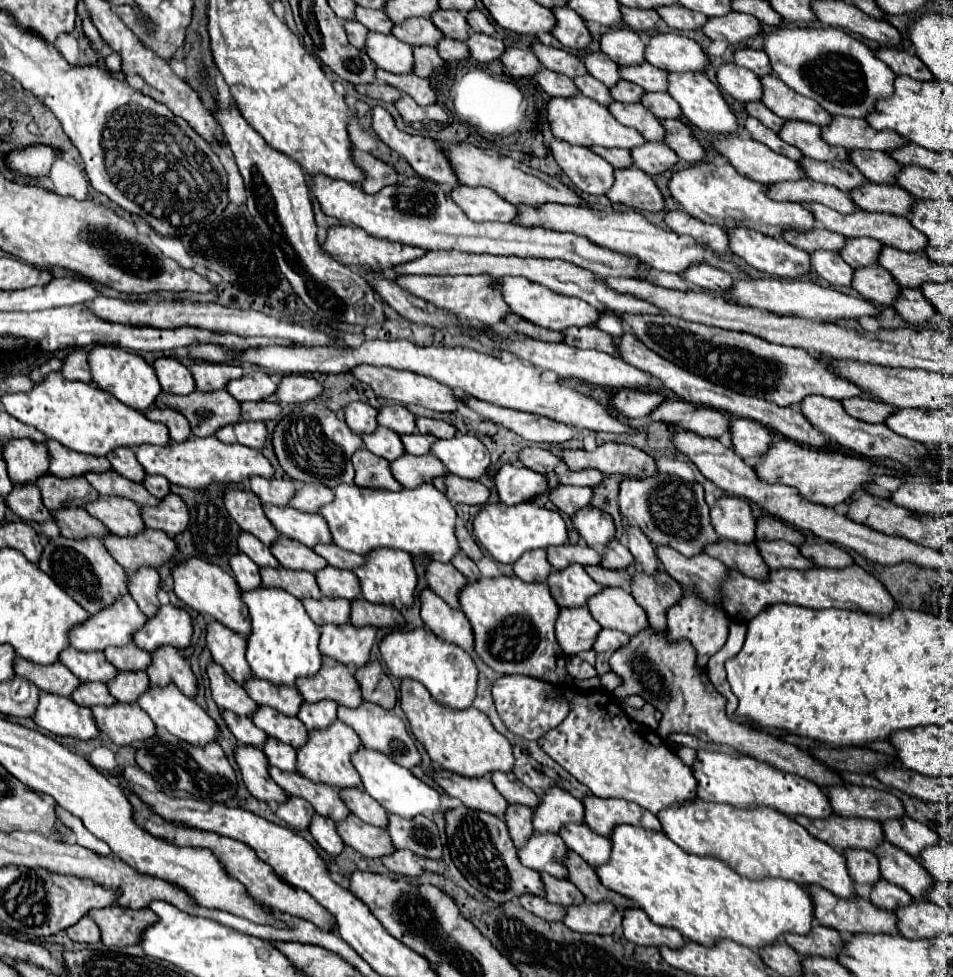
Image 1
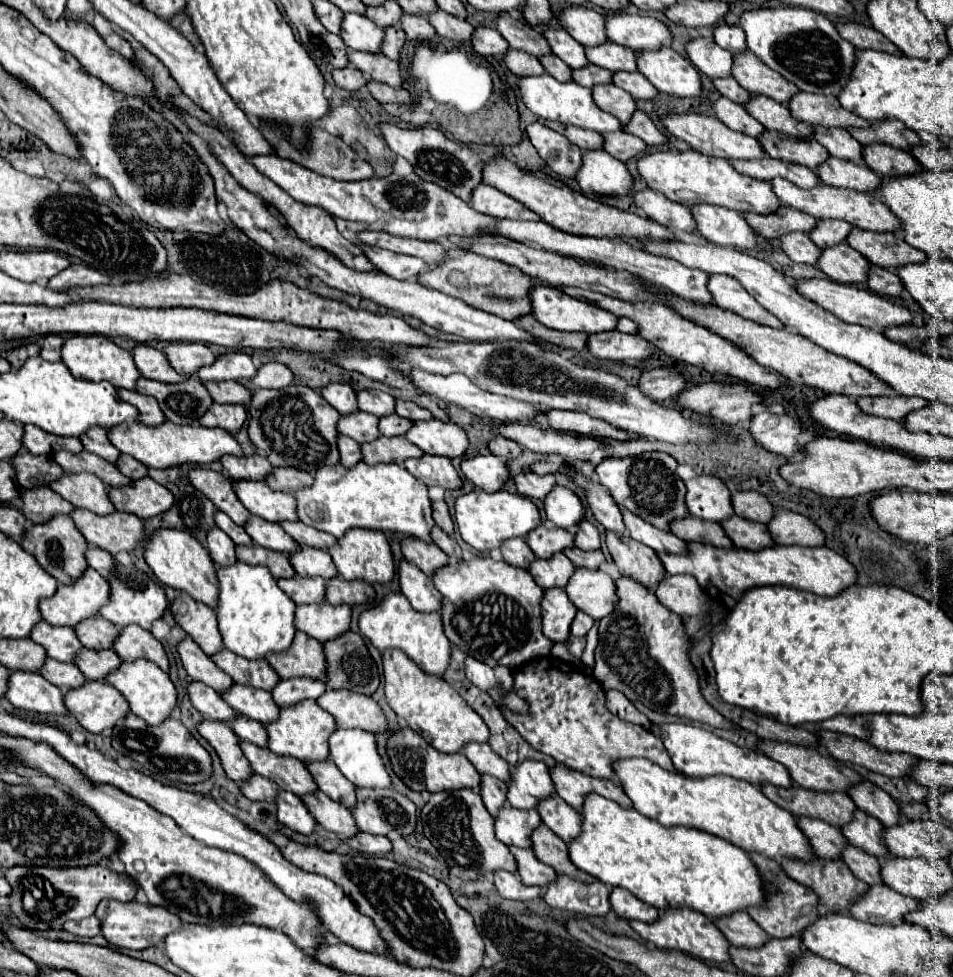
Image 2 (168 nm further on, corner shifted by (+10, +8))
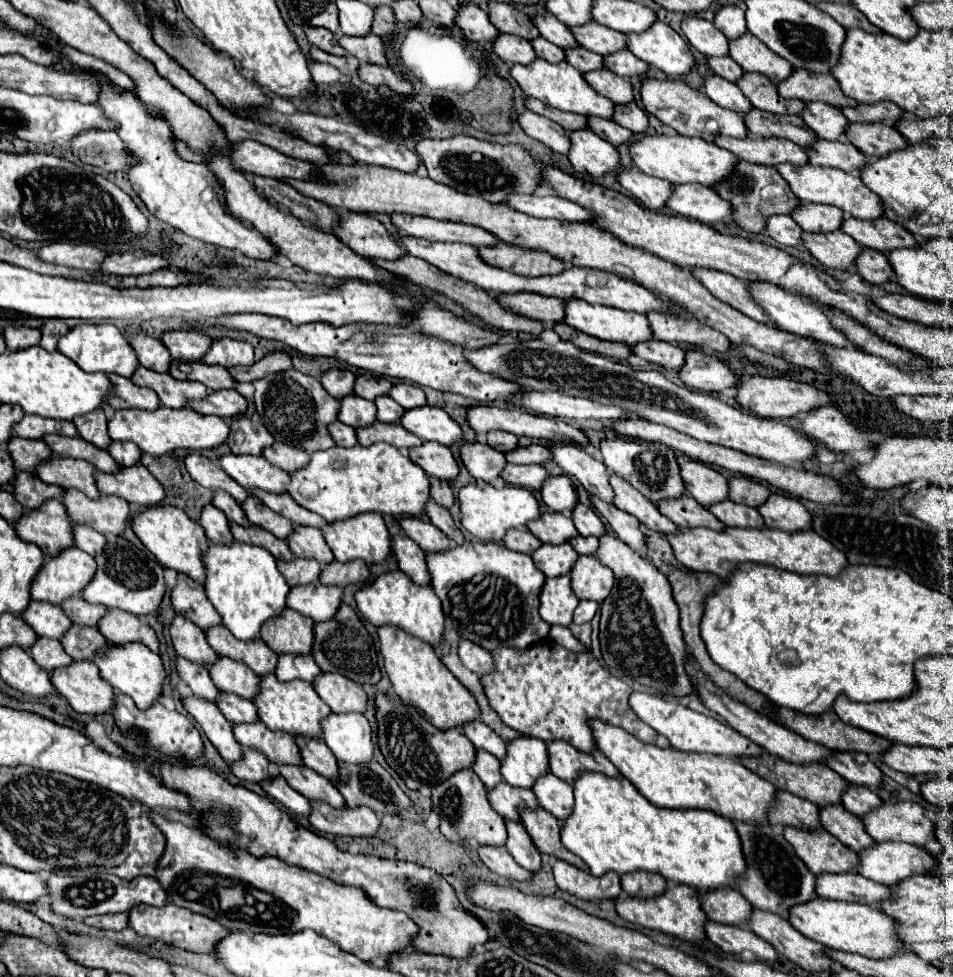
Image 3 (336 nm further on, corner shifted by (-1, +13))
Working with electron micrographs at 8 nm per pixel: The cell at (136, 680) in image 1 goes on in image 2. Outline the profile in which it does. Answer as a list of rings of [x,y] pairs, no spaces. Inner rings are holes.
[[[81,650],[77,654],[77,662],[73,662],[87,680],[105,680],[109,672],[113,672],[121,660],[113,650]]]

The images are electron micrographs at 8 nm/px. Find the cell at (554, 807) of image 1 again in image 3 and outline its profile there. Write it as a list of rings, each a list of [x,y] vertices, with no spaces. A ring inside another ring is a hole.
[[[518,737],[508,743],[508,753],[500,761],[500,773],[512,787],[532,789],[534,783],[550,773],[546,743],[534,737]]]

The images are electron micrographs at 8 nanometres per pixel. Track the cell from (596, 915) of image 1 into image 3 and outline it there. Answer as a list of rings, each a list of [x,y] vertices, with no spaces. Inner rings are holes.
[[[556,861],[552,865],[552,871],[554,871],[556,885],[562,891],[576,895],[578,899],[584,899],[584,901],[616,899],[622,891],[618,873],[606,873],[604,877],[592,877],[590,873],[580,871],[566,861]]]

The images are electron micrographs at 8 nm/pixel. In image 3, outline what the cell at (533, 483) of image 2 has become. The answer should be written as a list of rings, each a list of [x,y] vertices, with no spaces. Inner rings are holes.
[[[508,463],[500,477],[508,485],[518,485],[518,487],[526,487],[526,489],[540,489],[550,475],[542,465],[514,465],[514,463]]]

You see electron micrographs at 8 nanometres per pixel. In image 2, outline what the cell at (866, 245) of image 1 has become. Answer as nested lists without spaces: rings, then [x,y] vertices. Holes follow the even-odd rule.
[[[817,220],[817,226],[809,232],[809,238],[819,246],[835,246],[845,242],[847,234],[851,232],[851,224],[843,220]]]

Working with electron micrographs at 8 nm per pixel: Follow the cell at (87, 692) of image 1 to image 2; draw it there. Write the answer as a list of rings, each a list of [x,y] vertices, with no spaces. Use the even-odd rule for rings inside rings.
[[[51,658],[45,660],[45,666],[41,666],[39,674],[45,676],[53,686],[61,688],[63,692],[71,690],[71,688],[77,688],[85,682],[83,674],[79,672],[79,668],[75,664],[57,662],[57,660],[51,660]]]

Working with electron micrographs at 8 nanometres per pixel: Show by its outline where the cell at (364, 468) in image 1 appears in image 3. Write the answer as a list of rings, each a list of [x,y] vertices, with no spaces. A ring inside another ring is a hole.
[[[334,421],[330,425],[330,433],[334,437],[334,441],[340,445],[340,447],[356,447],[358,445],[358,437],[356,437],[356,429],[354,427],[348,427],[340,421]]]

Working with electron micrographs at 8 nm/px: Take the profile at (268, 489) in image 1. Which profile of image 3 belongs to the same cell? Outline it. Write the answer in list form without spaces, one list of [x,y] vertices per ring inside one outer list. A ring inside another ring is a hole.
[[[242,417],[230,425],[230,437],[226,443],[234,455],[260,457],[264,453],[264,449],[272,445],[272,441],[274,441],[274,437],[268,433],[268,429],[262,423]]]

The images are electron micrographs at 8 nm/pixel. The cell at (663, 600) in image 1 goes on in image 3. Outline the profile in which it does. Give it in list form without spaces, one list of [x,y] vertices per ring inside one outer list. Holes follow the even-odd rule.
[[[592,497],[592,503],[596,507],[596,511],[610,523],[610,527],[616,531],[616,535],[628,545],[632,547],[636,553],[644,553],[646,549],[646,535],[642,525],[628,513],[620,511],[618,507],[604,503],[604,501],[596,501],[596,497]]]

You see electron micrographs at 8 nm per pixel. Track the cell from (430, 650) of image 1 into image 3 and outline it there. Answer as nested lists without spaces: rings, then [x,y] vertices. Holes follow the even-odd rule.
[[[392,571],[380,575],[370,585],[364,585],[356,593],[356,603],[360,613],[374,625],[396,625],[398,629],[404,629],[408,635],[414,635],[422,639],[428,645],[438,645],[444,639],[444,613],[440,599],[436,597],[432,587],[418,587],[414,585],[402,571]]]

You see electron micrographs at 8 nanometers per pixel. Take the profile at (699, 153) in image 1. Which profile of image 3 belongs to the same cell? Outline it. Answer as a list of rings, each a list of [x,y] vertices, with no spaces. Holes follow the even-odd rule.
[[[634,101],[628,105],[616,105],[614,121],[632,133],[646,133],[648,129],[648,113],[640,109]]]

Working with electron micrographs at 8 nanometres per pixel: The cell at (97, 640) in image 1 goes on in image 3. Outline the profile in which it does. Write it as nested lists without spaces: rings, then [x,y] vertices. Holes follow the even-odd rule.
[[[78,547],[66,549],[60,555],[56,555],[44,563],[40,577],[36,577],[36,581],[32,583],[32,599],[46,601],[52,605],[62,605],[68,597],[80,597],[82,591],[90,585],[94,575],[96,575],[96,561],[92,555],[80,551]]]

